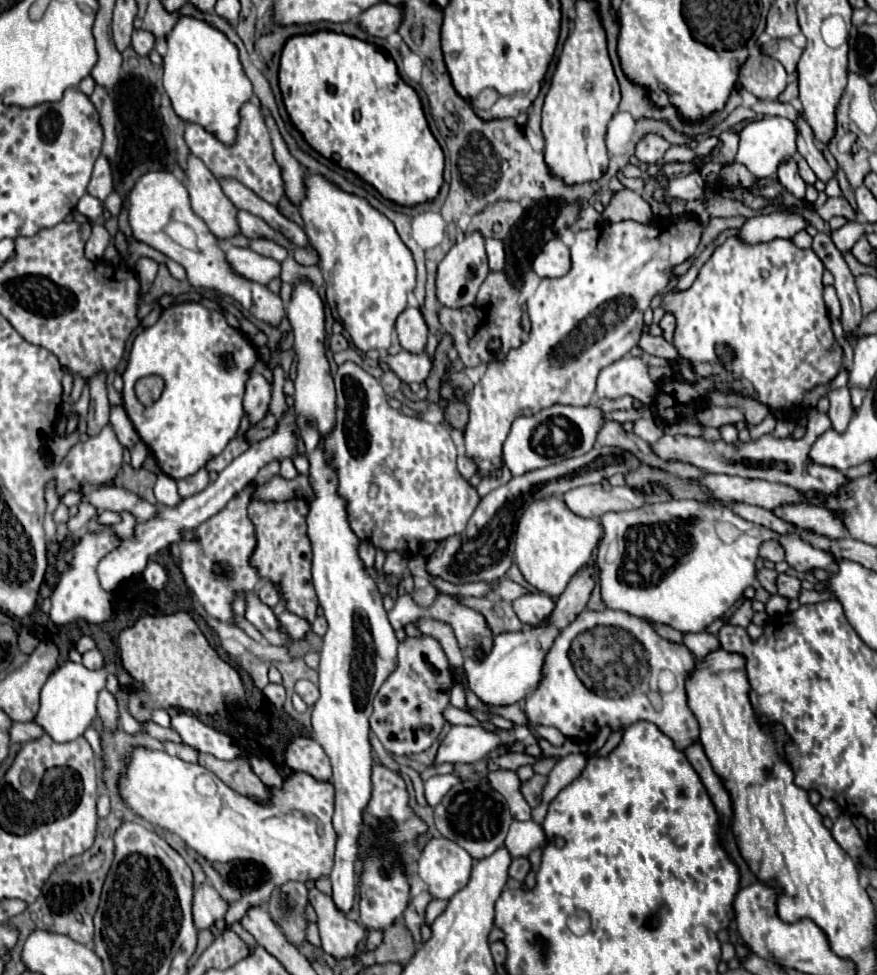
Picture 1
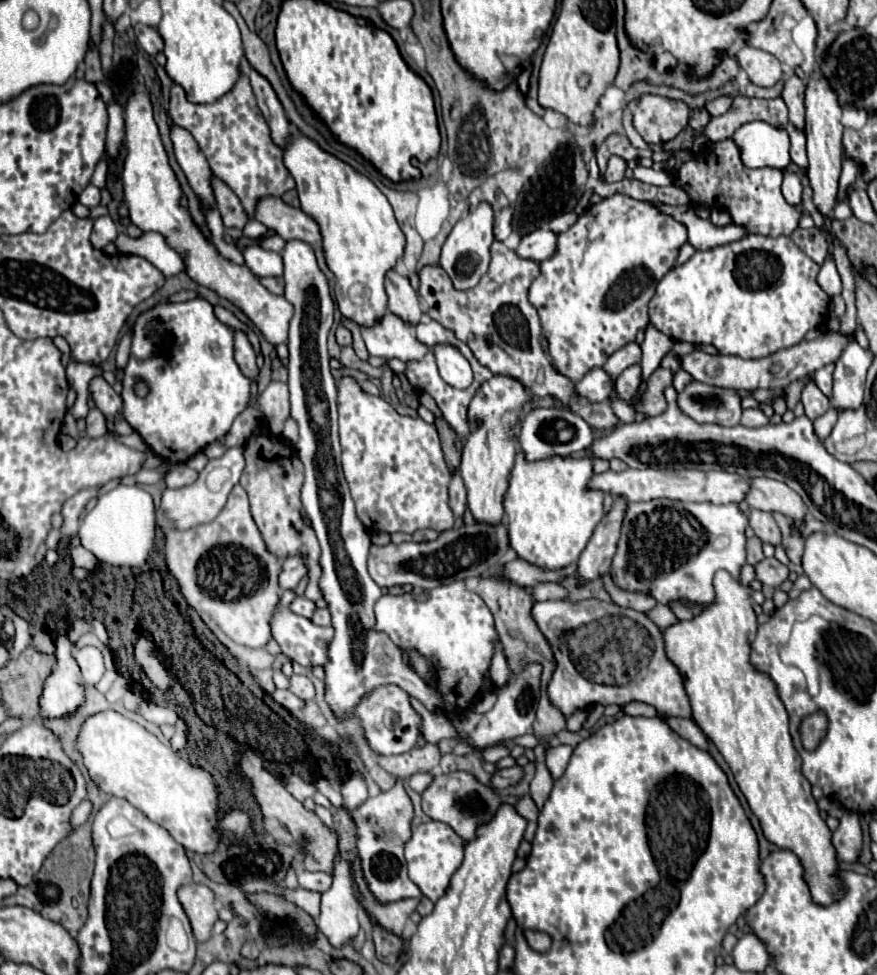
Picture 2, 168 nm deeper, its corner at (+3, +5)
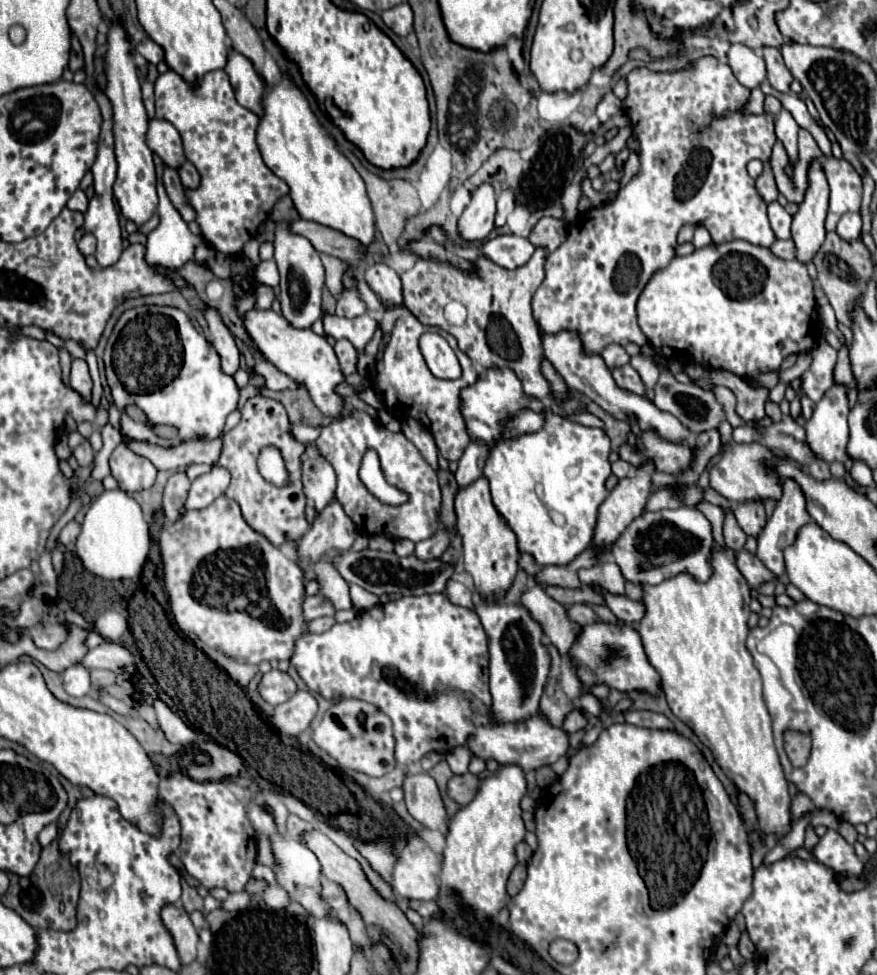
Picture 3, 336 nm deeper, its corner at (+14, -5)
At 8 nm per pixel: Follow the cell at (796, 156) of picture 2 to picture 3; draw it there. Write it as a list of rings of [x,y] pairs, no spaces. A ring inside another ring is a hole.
[[[782,109],[782,111],[778,113],[778,117],[776,117],[776,135],[778,135],[778,139],[784,143],[792,165],[796,163],[796,157],[798,157],[798,147],[796,147],[798,129],[800,129],[800,127],[798,127],[798,123],[794,121],[794,117],[790,115],[790,111]]]

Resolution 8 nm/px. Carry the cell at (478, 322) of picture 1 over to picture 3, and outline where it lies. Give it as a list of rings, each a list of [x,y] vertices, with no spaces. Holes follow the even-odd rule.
[[[536,247],[530,261],[514,271],[498,267],[496,263],[482,257],[476,249],[464,249],[464,255],[474,261],[478,269],[476,277],[470,277],[448,263],[418,259],[412,269],[400,275],[404,305],[424,325],[436,325],[454,335],[460,351],[464,351],[480,367],[510,367],[530,397],[548,397],[550,385],[540,373],[544,351],[540,345],[538,325],[532,317],[532,295],[544,281],[544,261],[548,251],[544,247]],[[450,301],[460,301],[468,309],[468,319],[462,327],[454,327],[444,319],[444,307]]]

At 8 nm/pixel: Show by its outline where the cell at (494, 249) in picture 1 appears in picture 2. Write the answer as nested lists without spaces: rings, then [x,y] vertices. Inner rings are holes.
[[[503,209],[497,217],[495,217],[495,239],[497,241],[505,241],[511,235],[511,209]]]

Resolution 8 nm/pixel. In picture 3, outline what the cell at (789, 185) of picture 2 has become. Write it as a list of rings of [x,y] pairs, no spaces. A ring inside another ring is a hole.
[[[778,201],[768,205],[768,219],[770,219],[770,227],[772,227],[772,231],[778,239],[788,239],[790,237],[792,217],[784,211],[784,207]]]

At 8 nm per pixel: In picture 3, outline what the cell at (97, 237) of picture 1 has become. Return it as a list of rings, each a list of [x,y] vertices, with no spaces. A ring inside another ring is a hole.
[[[86,233],[80,243],[78,243],[78,249],[82,255],[92,255],[96,251],[96,237],[92,237],[90,233]]]

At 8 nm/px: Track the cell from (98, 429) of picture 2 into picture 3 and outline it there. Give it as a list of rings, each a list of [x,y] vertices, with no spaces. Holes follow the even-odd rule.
[[[88,441],[82,443],[82,445],[78,445],[78,447],[72,451],[72,455],[74,455],[74,459],[78,461],[80,467],[90,467],[92,461],[94,461],[94,451],[92,451],[92,447],[90,447]]]

